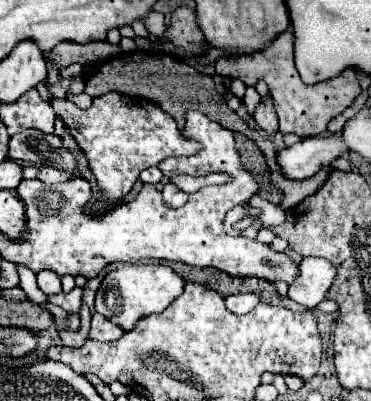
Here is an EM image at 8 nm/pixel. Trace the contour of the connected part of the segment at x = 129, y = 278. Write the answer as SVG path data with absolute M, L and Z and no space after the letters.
M123 265L103 277L95 297L95 311L129 331L139 319L165 311L183 293L183 285L185 281L167 265Z

